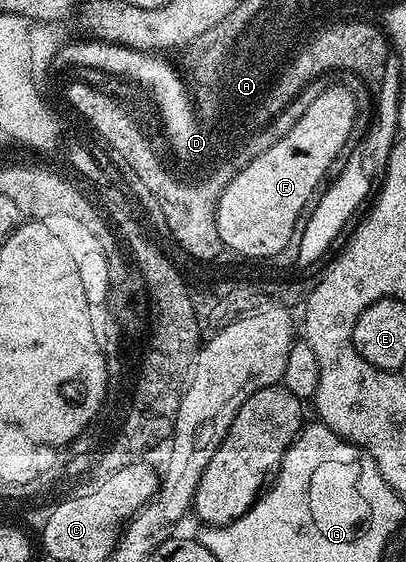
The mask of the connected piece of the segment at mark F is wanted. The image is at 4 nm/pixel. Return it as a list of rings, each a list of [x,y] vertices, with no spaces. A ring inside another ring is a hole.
[[[327,87],[281,142],[249,161],[229,182],[215,210],[215,222],[228,243],[235,244],[238,252],[252,252],[256,258],[274,258],[289,242],[302,207],[320,191],[319,183],[328,179],[327,171],[335,159],[344,155],[354,128],[354,94],[347,88]]]

